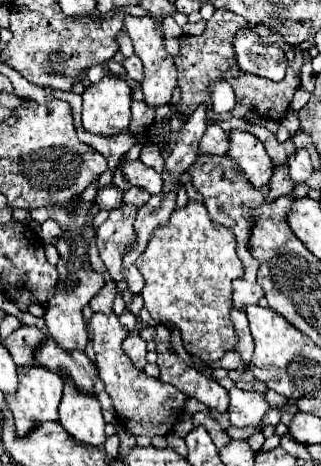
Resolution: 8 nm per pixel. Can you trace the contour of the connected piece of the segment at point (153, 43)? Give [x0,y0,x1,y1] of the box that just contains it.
[125,17,177,107]

